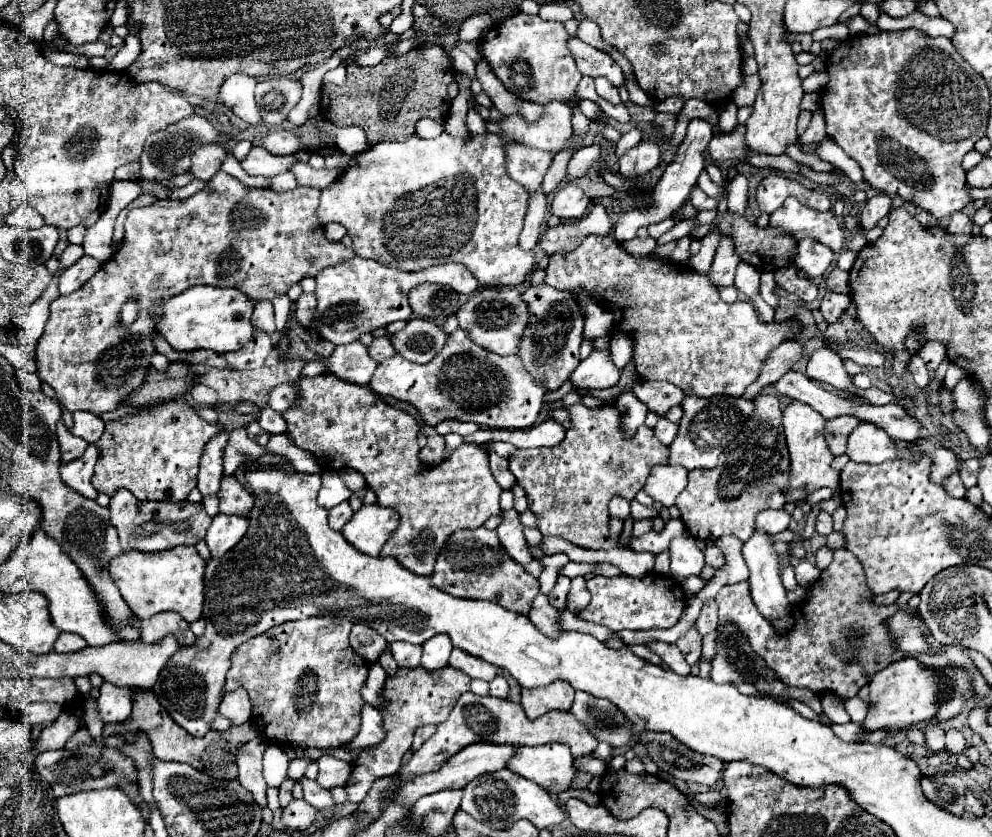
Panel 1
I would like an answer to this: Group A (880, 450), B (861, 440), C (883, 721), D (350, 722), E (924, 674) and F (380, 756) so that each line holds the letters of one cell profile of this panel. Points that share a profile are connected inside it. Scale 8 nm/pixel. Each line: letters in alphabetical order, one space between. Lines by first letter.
A B
C E
D
F

